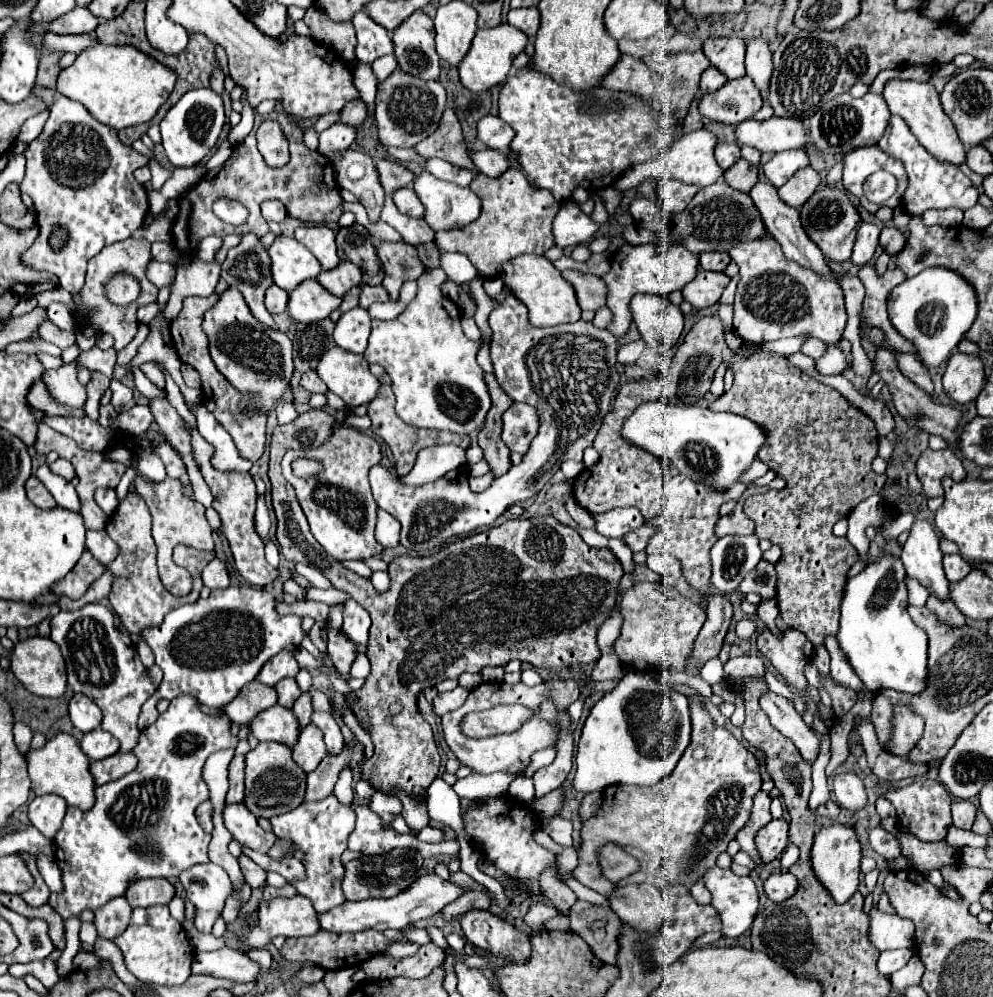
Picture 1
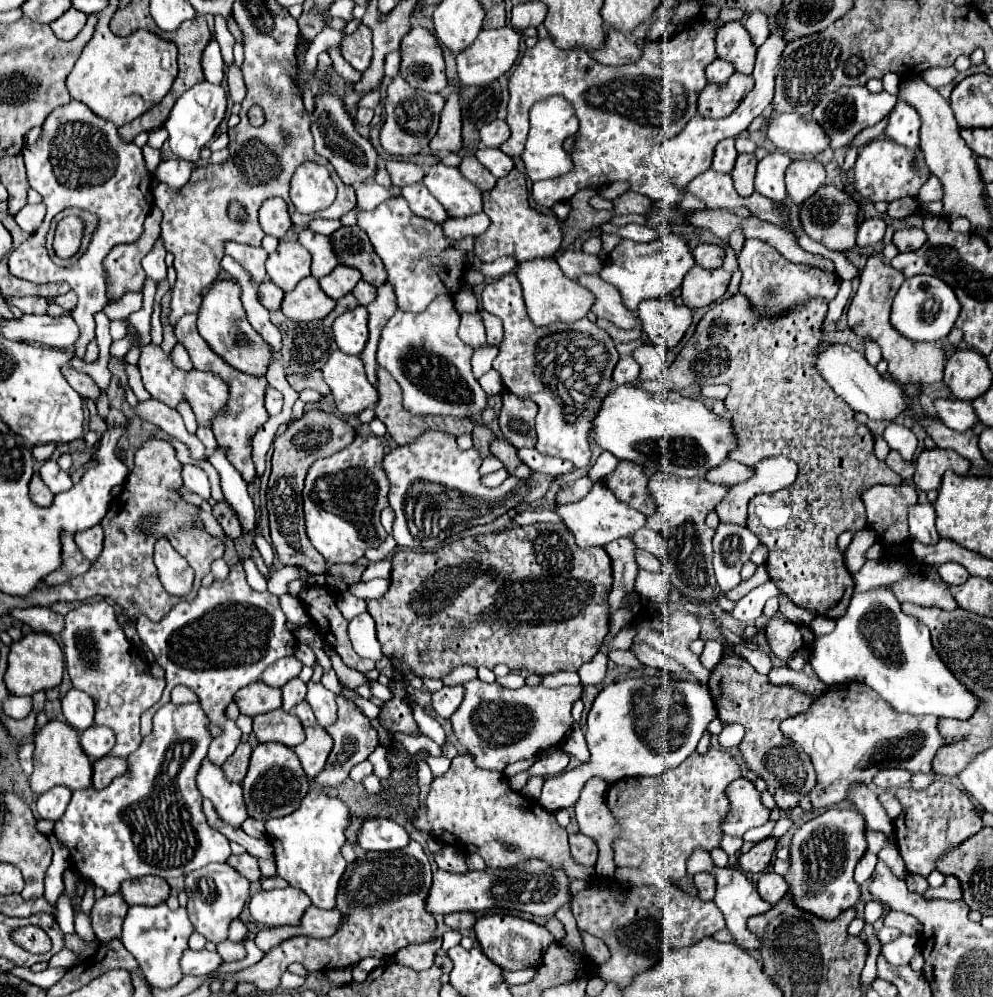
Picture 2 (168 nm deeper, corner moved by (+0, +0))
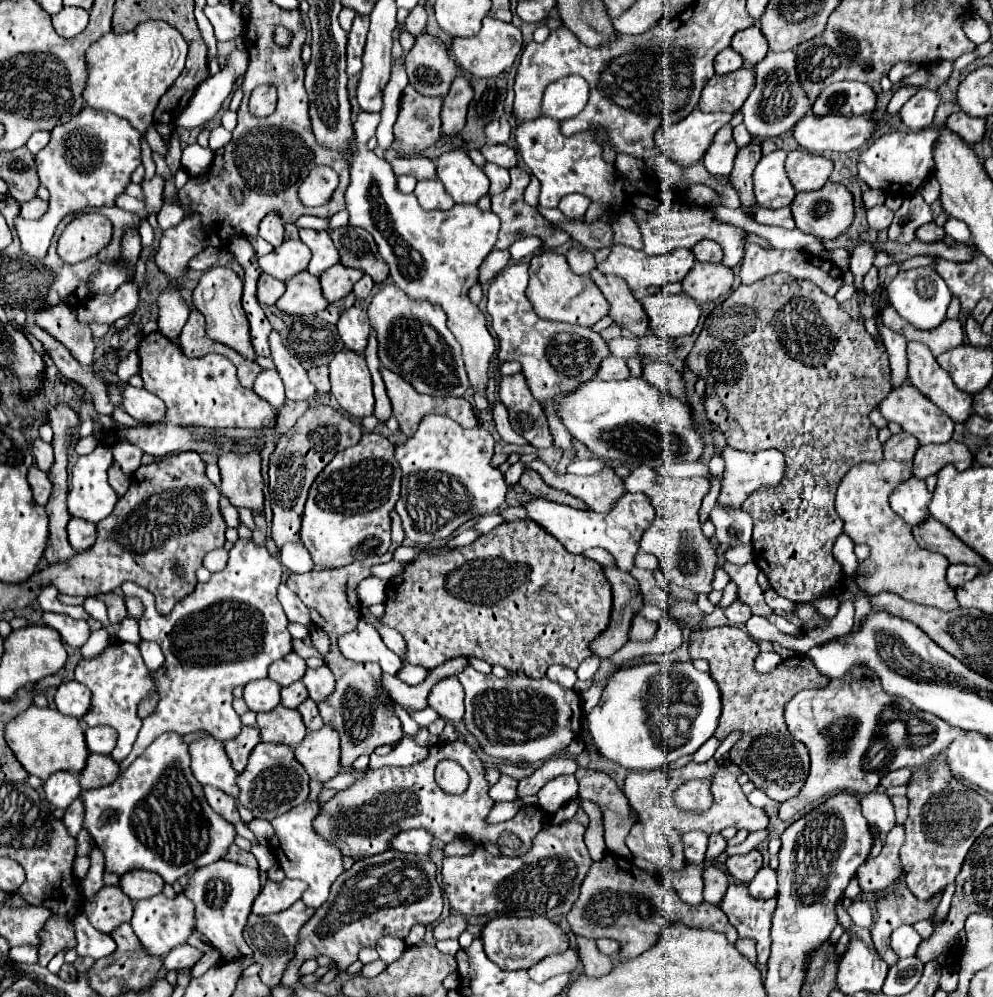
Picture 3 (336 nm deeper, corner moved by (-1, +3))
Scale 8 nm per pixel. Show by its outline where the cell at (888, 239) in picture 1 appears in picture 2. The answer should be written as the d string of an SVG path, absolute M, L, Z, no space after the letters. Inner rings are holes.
M910 227L910 229L900 229L894 233L894 243L898 245L900 251L914 251L926 243L926 233L922 229Z

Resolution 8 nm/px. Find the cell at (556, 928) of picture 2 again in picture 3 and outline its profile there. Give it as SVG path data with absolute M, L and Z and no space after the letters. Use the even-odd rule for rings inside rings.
M576 936L577 946L579 946L579 956L583 962L583 970L589 978L601 978L611 972L611 960L595 948L595 940Z

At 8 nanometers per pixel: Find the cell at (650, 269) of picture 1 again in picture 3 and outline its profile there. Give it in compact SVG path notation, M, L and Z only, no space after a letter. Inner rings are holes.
M613 244L609 258L605 262L597 264L597 270L601 270L603 274L615 274L615 276L623 278L629 284L631 292L639 294L639 292L647 290L649 286L665 286L671 282L681 282L693 264L695 264L695 256L687 248L677 248L677 250L673 250L669 254L661 254L661 256L649 256L643 250L635 250L625 244Z

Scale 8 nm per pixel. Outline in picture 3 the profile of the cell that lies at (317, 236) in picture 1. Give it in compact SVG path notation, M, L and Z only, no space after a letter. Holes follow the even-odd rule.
M299 230L301 240L309 246L313 258L309 262L309 272L315 276L321 276L327 268L335 266L335 262L339 262L339 252L333 244L333 240L329 238L329 232L321 232L321 230Z

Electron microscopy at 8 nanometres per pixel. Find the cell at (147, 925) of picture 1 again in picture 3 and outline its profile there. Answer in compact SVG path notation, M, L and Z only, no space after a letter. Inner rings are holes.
M163 894L147 898L147 900L139 900L139 902L135 902L131 926L133 926L133 932L137 934L139 942L143 944L143 950L149 956L157 956L163 960L173 948L185 944L189 934L195 930L193 904L191 904L191 900L187 900L185 894L177 894L173 900L165 898Z

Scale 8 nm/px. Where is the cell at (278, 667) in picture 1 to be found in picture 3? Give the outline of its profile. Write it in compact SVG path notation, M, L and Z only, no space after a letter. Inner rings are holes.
M289 652L287 656L283 656L283 660L277 660L275 664L271 664L269 678L273 682L277 682L279 686L289 686L289 684L301 680L305 670L307 670L305 660L301 656L297 656L295 652Z

